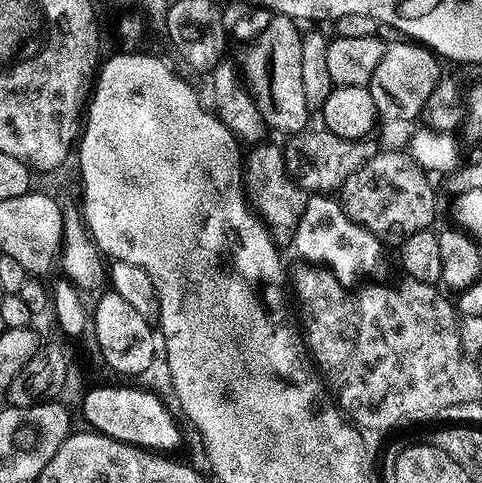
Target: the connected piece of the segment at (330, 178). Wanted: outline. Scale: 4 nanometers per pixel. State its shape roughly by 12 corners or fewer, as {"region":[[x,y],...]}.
{"region":[[306,129],[284,144],[306,193],[337,193],[377,155],[373,137]]}

